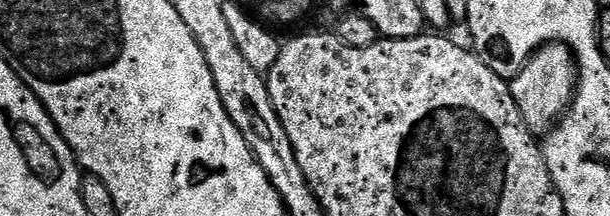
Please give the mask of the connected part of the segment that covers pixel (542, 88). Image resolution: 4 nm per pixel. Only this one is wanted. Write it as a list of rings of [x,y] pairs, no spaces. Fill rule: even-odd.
[[[551,42],[536,50],[509,84],[527,129],[535,135],[546,134],[566,114],[574,100],[578,88],[578,62],[575,54],[567,45]]]

